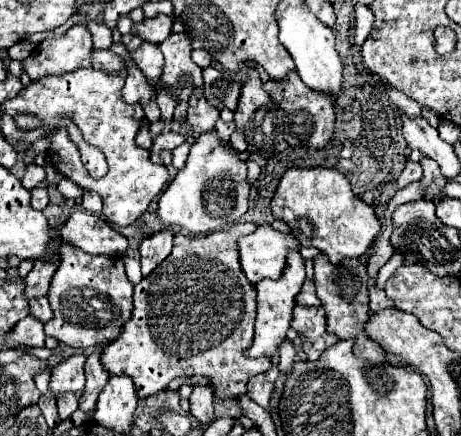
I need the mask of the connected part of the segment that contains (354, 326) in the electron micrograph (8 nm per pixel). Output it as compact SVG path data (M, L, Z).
M318 254L314 258L314 284L316 284L316 294L322 300L322 308L326 310L326 320L328 320L328 332L336 334L340 340L344 338L354 338L354 356L366 362L374 364L384 364L388 362L386 352L366 334L366 320L370 318L368 310L368 272L366 272L366 262L364 260L342 260L340 264L332 264L324 254Z

